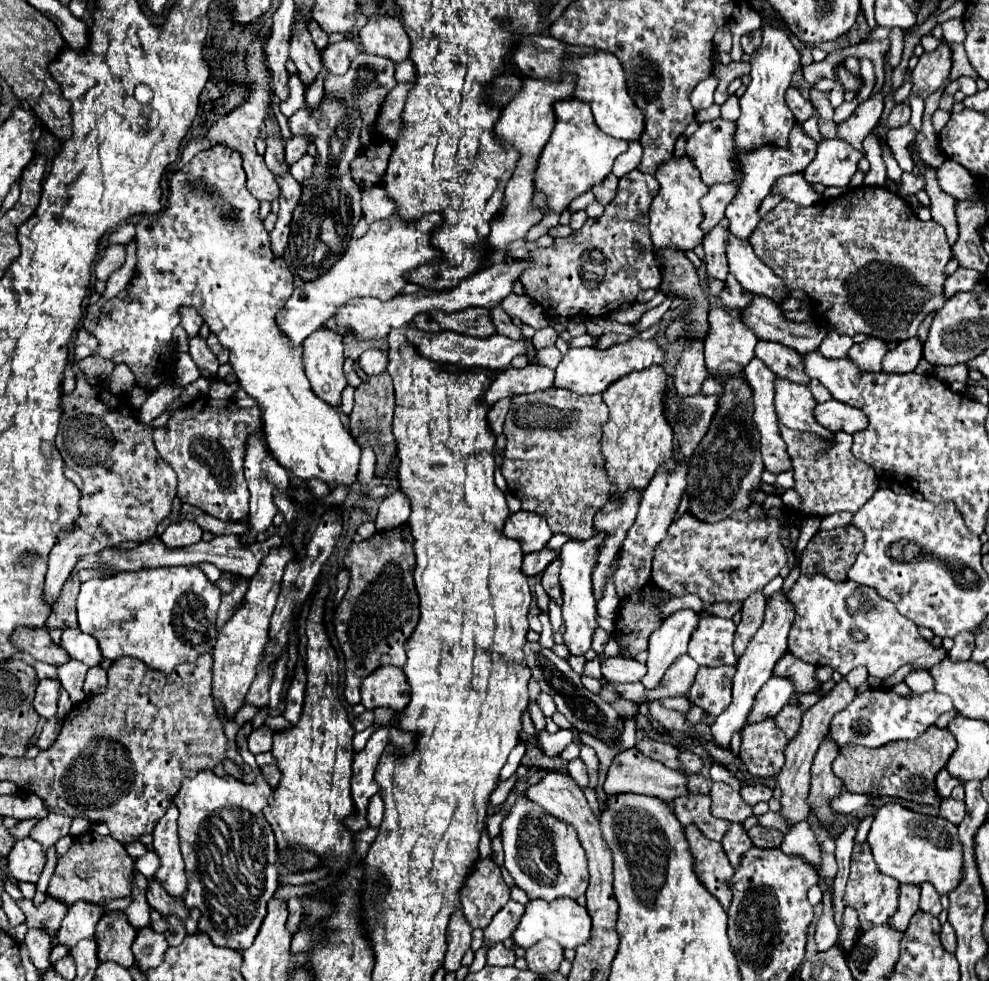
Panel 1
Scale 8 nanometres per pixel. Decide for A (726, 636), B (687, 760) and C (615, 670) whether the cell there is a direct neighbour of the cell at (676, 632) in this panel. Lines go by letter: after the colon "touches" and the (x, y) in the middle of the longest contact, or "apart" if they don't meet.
A: touches (691, 633)
B: apart
C: touches (646, 671)

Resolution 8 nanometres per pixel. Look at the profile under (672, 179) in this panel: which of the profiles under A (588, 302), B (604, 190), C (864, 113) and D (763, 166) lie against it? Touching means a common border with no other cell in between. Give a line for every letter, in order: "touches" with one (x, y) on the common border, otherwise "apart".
A: touches (648, 211)
B: apart
C: apart
D: touches (697, 169)

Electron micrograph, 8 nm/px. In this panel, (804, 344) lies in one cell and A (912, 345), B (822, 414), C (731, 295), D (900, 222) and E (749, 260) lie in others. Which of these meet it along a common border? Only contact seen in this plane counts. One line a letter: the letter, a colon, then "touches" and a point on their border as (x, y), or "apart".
A: apart
B: apart
C: touches (747, 304)
D: touches (819, 326)
E: touches (766, 296)

